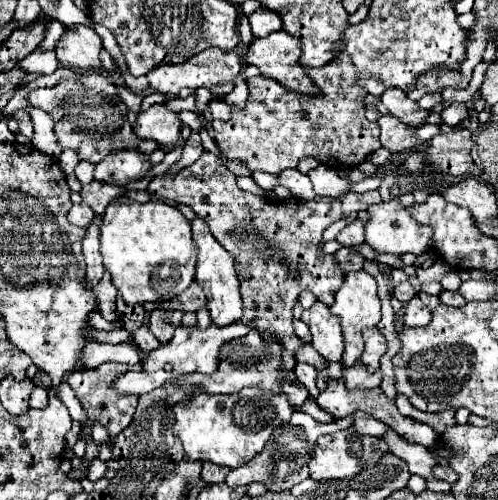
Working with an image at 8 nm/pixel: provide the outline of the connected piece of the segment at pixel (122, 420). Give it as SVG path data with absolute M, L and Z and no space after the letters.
M101 363L95 369L87 369L87 371L73 371L69 375L69 385L75 391L77 399L81 401L83 409L87 411L87 419L89 421L101 421L101 425L107 425L107 429L111 429L111 439L115 439L115 435L119 435L123 429L127 429L127 425L131 423L135 409L137 409L137 395L129 395L129 393L115 393L115 389L111 389L115 377L119 377L119 373L131 371L131 369L139 369L141 363L137 365L127 365L127 363Z

